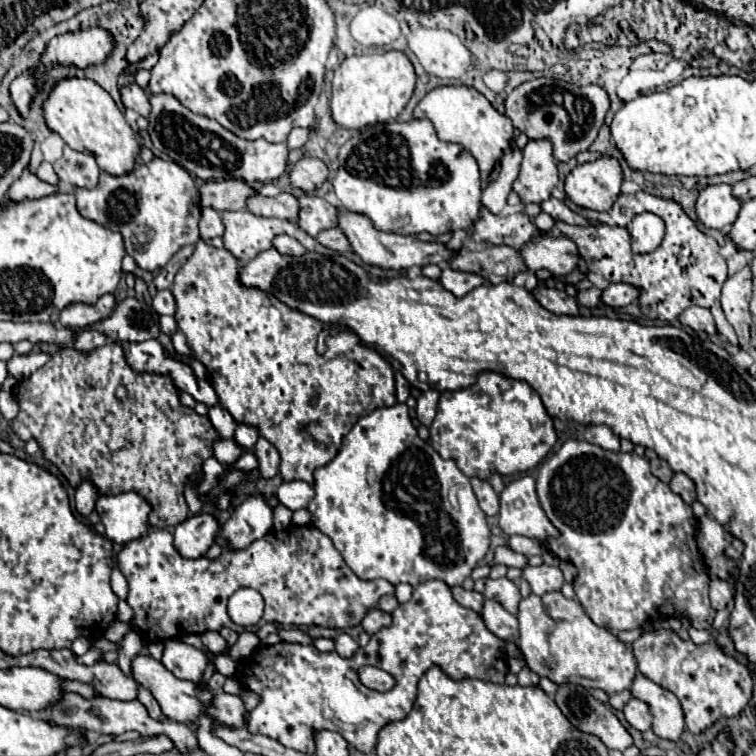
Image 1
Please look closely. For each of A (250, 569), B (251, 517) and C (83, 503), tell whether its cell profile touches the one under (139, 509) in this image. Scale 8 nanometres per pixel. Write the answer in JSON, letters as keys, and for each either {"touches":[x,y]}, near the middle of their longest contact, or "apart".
{"A":{"touches":[135,538]},"B":"apart","C":{"touches":[94,501]}}

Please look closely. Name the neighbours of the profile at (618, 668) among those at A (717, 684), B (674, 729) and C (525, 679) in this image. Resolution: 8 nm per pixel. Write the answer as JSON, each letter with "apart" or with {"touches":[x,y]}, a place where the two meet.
{"A":{"touches":[636,663]},"B":{"touches":[632,680]},"C":{"touches":[532,671]}}

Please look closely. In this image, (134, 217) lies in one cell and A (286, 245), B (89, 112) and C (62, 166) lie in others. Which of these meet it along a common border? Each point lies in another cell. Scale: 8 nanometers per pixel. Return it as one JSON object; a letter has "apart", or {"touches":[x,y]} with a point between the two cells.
{"A":"apart","B":{"touches":[122,175]},"C":{"touches":[89,188]}}

